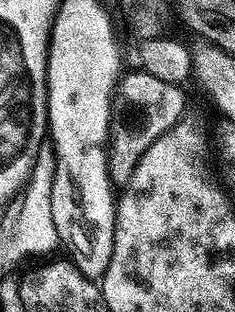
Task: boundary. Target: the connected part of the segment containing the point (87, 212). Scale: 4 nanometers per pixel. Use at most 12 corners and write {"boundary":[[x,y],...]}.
{"boundary":[[62,148],[51,182],[60,247],[104,276],[117,202],[109,153]]}

